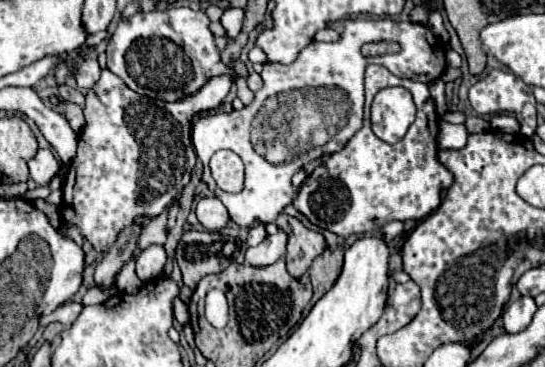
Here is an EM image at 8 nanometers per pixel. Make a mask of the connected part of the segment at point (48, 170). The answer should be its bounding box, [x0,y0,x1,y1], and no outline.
[28,149,60,185]

